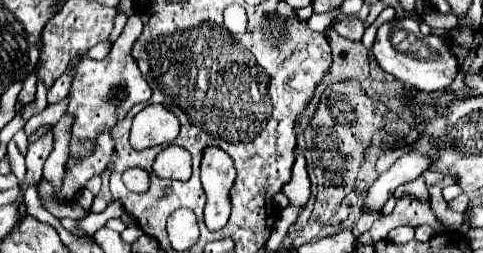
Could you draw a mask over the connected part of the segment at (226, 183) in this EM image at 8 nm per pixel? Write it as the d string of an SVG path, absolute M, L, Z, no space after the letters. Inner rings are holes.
M209 147L201 161L201 183L207 195L205 205L205 225L215 231L225 227L229 213L231 213L231 201L229 191L235 181L235 167L231 163L231 157L225 157L217 147Z

